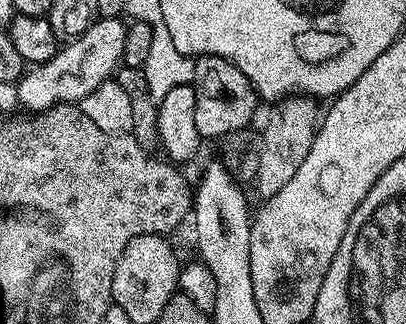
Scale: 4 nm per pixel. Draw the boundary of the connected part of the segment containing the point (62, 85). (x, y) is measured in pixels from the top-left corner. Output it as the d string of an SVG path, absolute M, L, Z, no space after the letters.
M99 18L79 39L59 46L47 63L31 66L16 84L18 99L30 113L47 111L57 103L81 104L92 89L107 82L117 72L125 56L127 28L121 18Z

